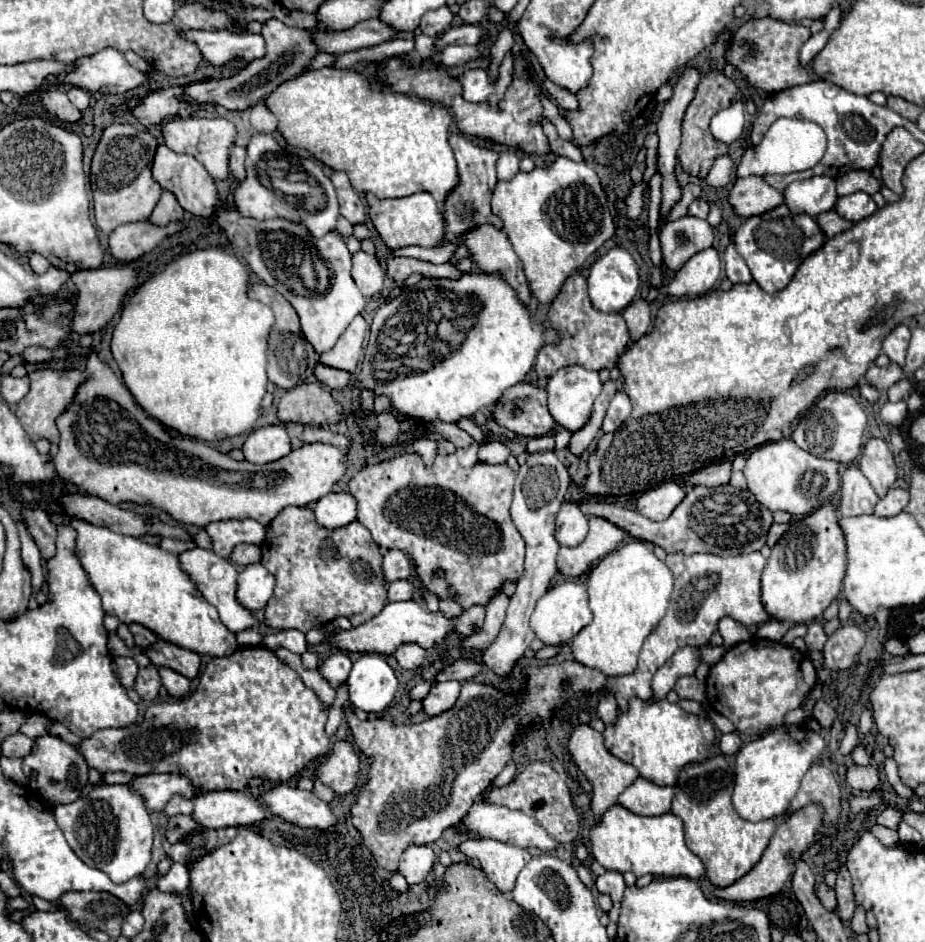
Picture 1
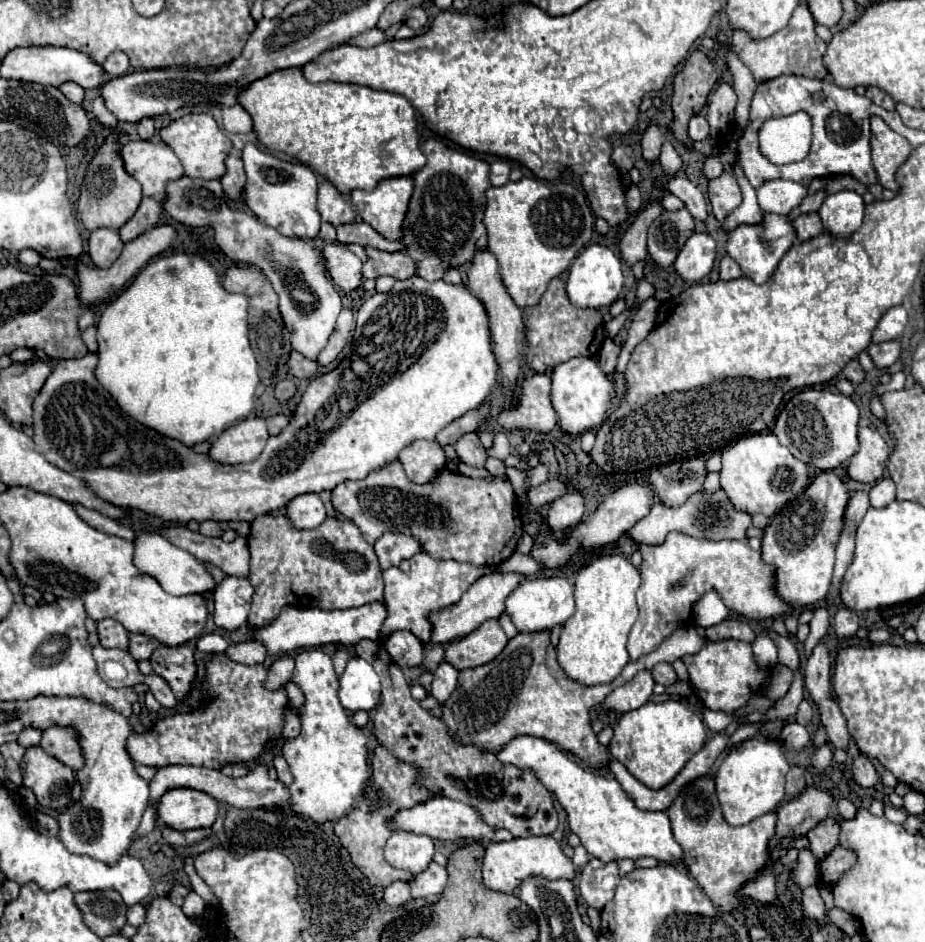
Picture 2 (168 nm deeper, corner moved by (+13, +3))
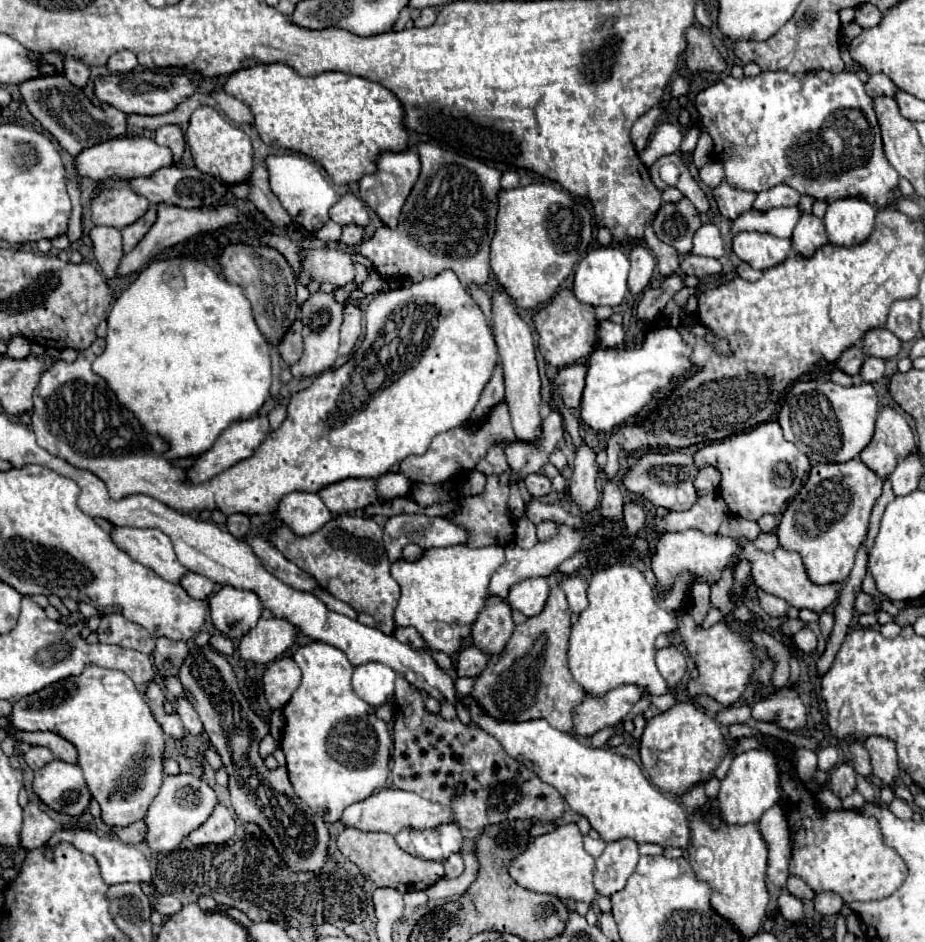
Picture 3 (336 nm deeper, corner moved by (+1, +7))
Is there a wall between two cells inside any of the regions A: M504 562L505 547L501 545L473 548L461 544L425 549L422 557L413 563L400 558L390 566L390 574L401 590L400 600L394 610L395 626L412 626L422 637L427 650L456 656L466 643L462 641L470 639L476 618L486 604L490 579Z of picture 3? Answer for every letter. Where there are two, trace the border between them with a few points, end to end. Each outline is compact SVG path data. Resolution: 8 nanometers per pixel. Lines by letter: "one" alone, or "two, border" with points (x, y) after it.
A: one

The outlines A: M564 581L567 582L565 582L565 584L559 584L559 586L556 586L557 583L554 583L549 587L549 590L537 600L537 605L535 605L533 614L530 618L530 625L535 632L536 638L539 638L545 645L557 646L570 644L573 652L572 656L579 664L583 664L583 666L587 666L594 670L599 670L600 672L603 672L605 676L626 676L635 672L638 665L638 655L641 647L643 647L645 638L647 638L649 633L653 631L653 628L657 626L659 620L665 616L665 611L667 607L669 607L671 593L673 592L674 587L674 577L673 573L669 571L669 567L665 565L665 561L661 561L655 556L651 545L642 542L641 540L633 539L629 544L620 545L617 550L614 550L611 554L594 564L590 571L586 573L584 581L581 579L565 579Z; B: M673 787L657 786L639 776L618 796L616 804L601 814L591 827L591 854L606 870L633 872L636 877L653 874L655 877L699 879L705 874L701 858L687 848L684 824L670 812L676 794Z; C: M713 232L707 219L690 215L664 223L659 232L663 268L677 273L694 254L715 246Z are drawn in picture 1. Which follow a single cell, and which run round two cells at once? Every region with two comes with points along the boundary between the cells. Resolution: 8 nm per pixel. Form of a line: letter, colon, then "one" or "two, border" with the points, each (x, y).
A: two, border (584, 581), (588, 608), (591, 611), (591, 620), (569, 643)
B: two, border (616, 803), (624, 805), (634, 813), (647, 816), (659, 815), (669, 811)
C: one

